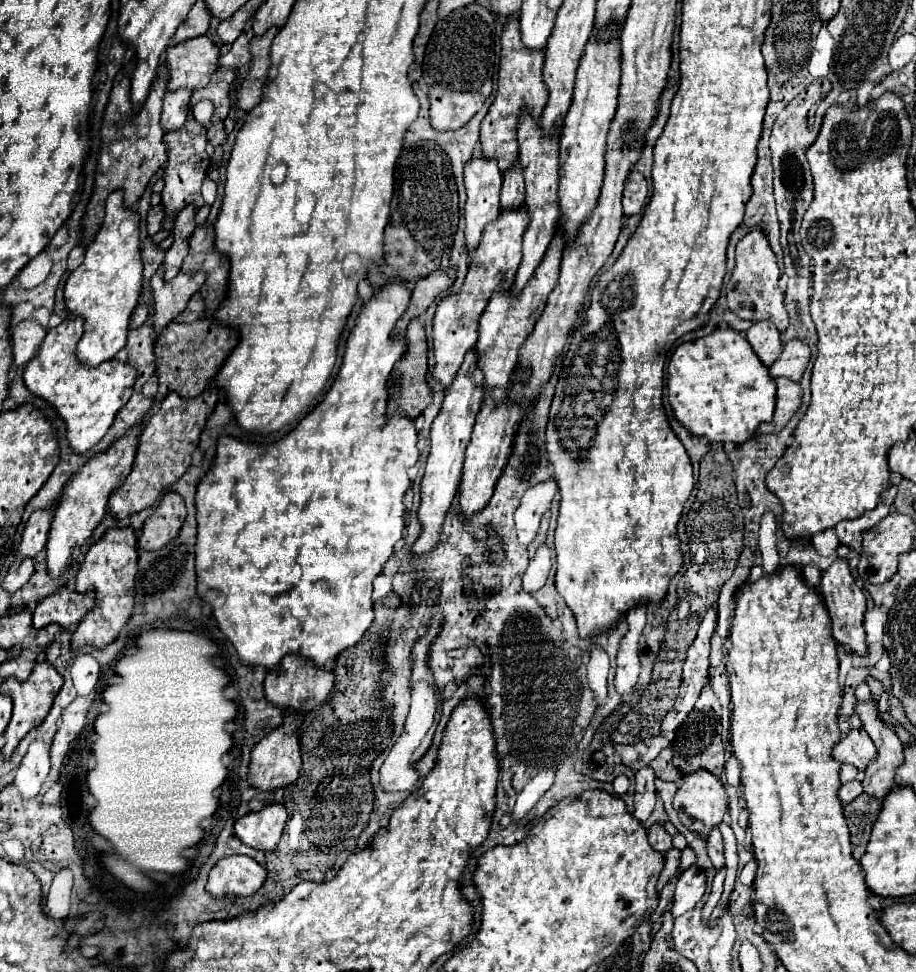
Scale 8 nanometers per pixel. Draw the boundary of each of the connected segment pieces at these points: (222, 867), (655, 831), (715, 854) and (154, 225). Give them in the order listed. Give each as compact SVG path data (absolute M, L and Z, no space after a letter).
M227 856L217 860L217 864L209 870L209 880L205 890L213 898L223 898L227 894L233 896L251 896L255 894L267 878L267 870L257 864L251 856Z
M655 824L653 828L649 828L649 844L651 844L653 850L661 852L663 856L673 848L671 836L669 836L667 830L665 830L663 826L659 826L659 824Z
M713 828L707 840L707 850L709 850L709 858L715 866L715 870L721 870L725 866L725 858L723 858L723 838L719 828Z
M159 204L159 206L153 206L147 214L147 230L149 234L157 234L161 230L161 224L163 224L163 218L165 218L165 208Z

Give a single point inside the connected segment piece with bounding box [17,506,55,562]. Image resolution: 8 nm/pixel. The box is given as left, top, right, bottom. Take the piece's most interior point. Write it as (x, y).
(34, 539)

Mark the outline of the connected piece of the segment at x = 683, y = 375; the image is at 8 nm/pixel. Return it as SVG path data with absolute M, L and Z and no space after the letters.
M717 328L707 338L681 344L667 366L667 396L673 416L693 434L709 442L743 444L761 422L771 422L777 384L769 368L753 354L745 336Z

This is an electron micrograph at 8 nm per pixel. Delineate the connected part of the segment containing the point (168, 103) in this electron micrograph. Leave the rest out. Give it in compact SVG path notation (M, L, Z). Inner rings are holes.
M167 92L163 98L161 126L165 130L179 130L189 114L191 92Z

